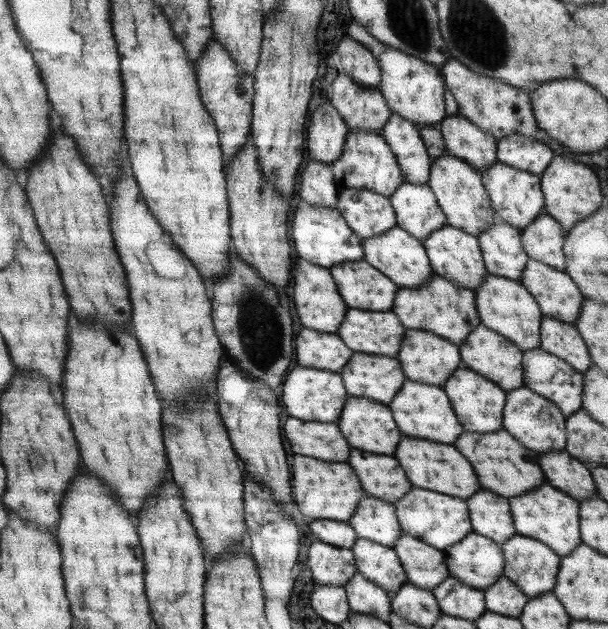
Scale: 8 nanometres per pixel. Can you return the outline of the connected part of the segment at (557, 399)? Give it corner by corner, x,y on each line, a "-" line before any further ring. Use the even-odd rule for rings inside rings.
533,348
522,353
521,366
523,386
555,404
565,419
581,408
582,375
564,363
564,360
560,360
553,354
548,354
539,348

